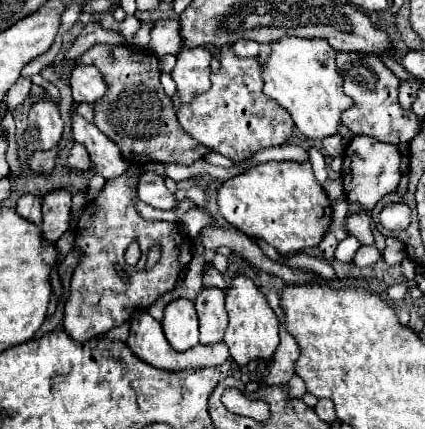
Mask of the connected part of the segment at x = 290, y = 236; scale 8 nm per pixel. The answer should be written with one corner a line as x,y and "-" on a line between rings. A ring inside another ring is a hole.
265,162
239,174
219,188
219,214
247,236
257,236
271,244
281,256
319,246
327,232
333,206
317,182
309,162

